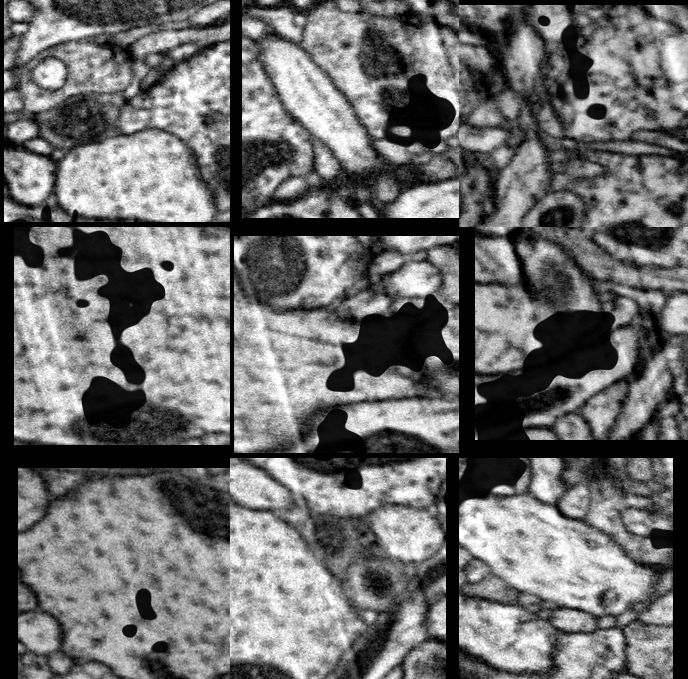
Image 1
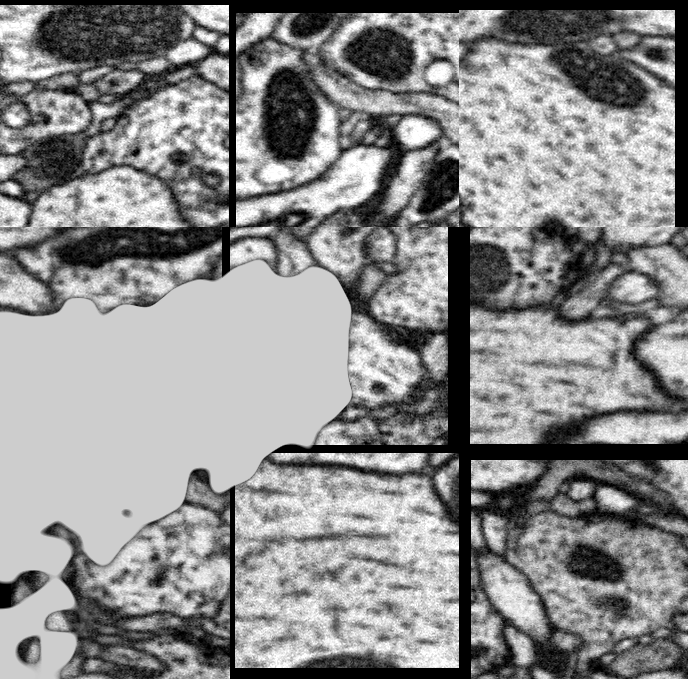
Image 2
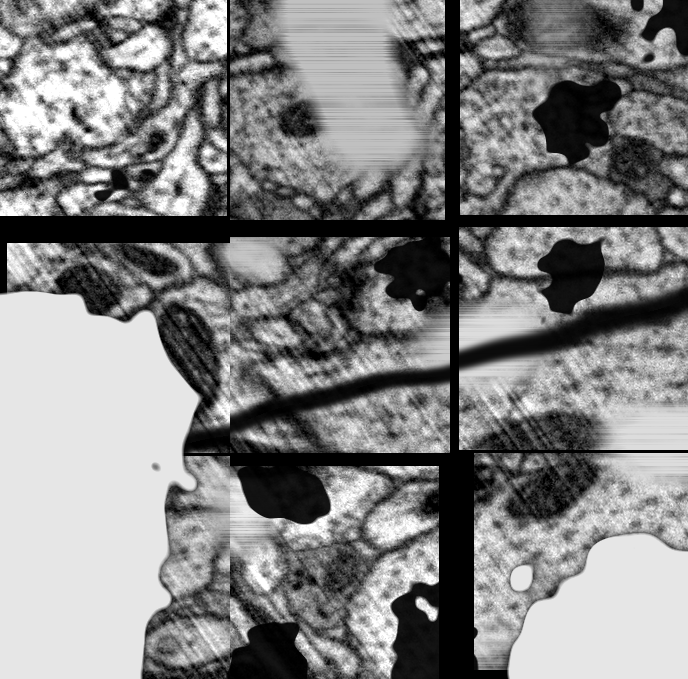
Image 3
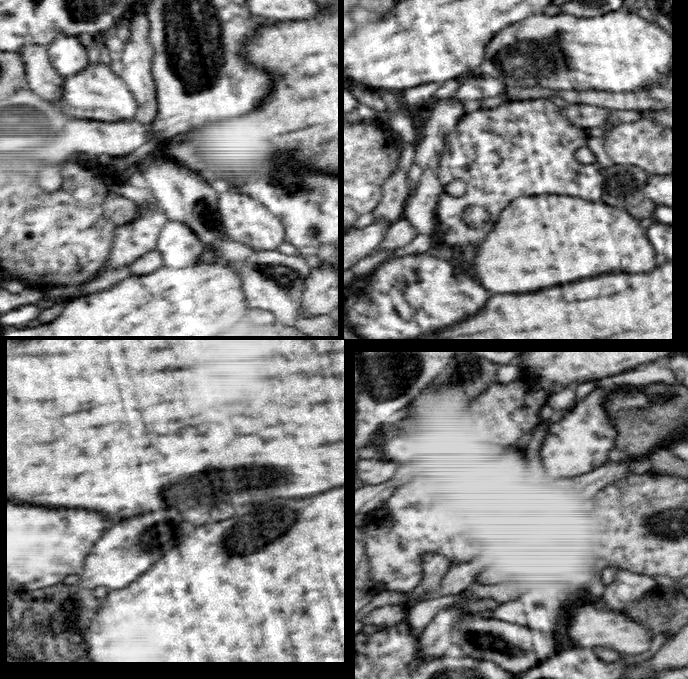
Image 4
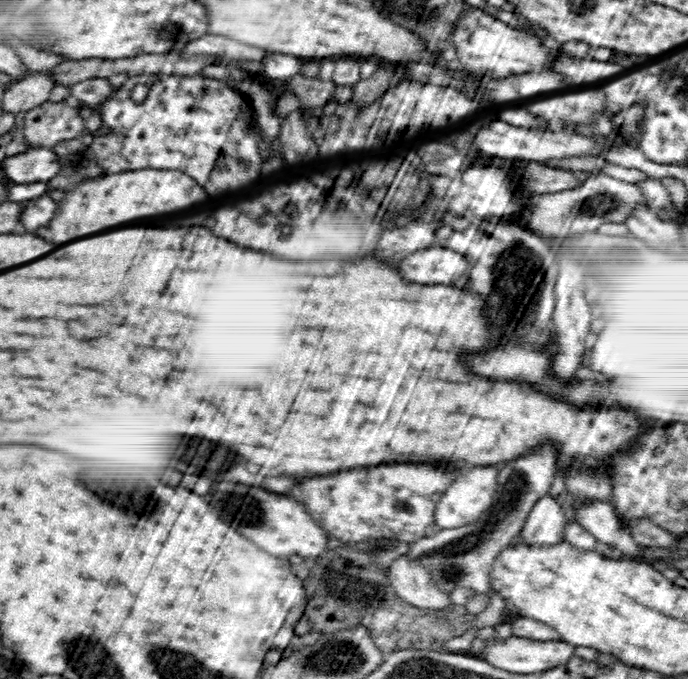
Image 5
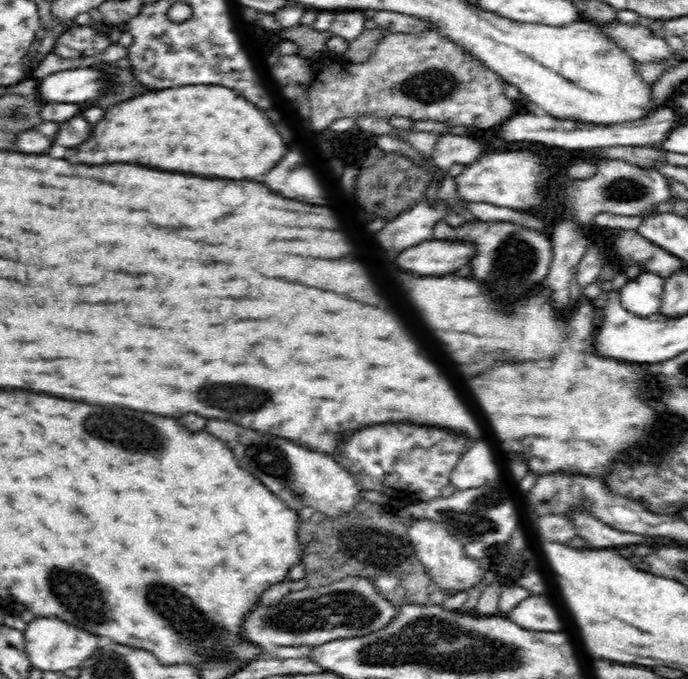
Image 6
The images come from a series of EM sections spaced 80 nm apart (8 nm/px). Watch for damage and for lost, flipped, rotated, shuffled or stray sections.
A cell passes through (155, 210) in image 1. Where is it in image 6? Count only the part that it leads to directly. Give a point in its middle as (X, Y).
(200, 130)

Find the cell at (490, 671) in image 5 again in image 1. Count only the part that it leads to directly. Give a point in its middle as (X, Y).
(439, 678)

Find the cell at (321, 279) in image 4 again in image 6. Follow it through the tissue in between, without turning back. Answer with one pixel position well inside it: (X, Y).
(442, 558)

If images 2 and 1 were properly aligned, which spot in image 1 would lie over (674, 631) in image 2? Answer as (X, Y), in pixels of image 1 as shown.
(464, 148)

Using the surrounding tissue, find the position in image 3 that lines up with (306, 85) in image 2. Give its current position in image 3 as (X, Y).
(170, 334)

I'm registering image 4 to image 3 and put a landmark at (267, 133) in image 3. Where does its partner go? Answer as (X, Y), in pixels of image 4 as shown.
(650, 536)

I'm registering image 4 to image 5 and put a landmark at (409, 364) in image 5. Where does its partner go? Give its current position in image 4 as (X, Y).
(302, 91)

